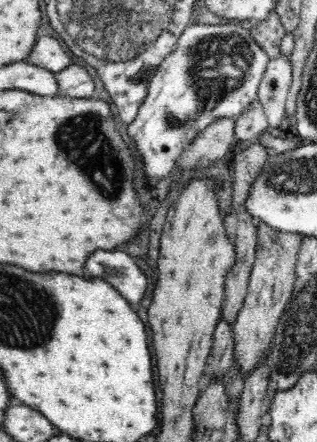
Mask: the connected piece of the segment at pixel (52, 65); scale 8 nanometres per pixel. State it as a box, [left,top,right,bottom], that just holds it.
[29,36,73,72]

